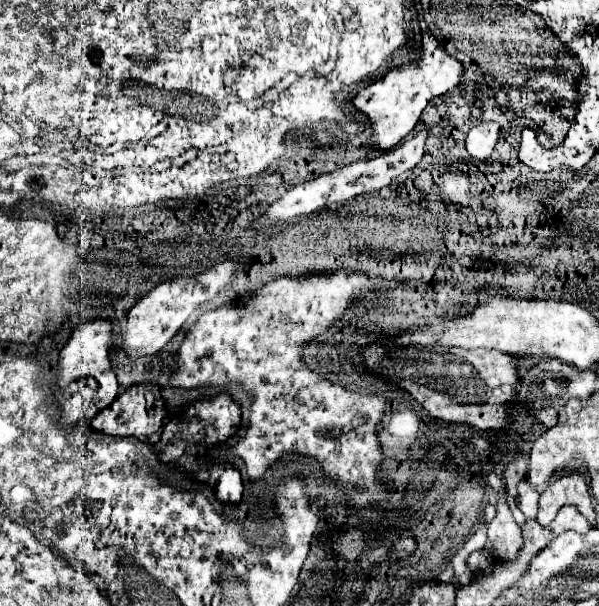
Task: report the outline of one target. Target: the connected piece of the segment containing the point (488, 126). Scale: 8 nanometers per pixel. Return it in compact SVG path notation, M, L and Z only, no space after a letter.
M482 122L478 126L474 126L470 132L468 132L468 138L466 138L466 150L472 158L476 160L482 160L482 162L488 162L492 158L492 152L494 152L494 146L498 142L498 132L500 132L501 126L496 122Z

